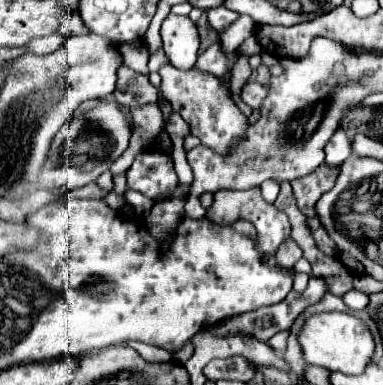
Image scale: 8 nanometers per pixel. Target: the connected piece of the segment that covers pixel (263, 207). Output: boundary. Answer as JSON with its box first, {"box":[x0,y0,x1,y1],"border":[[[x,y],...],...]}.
{"box":[206,186,290,252],"border":[[[254,186],[250,190],[220,190],[214,194],[214,204],[206,214],[210,220],[214,220],[216,224],[232,224],[236,220],[248,220],[256,226],[258,232],[258,248],[262,252],[276,252],[278,246],[290,238],[290,222],[288,216],[284,212],[280,212],[274,204],[268,204],[262,196],[260,196],[260,188]]]}

